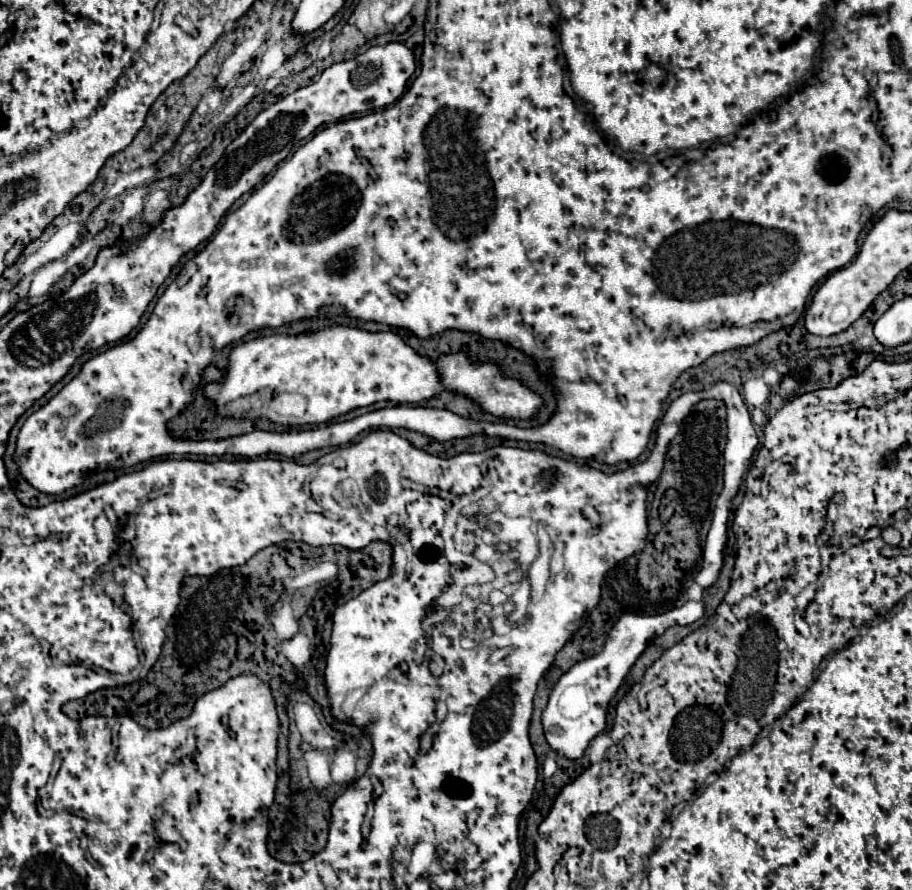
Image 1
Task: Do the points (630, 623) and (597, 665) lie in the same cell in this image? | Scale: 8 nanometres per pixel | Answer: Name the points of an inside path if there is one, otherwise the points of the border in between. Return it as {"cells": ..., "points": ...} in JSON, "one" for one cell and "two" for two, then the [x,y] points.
{"cells":"one","points":[[622,625]]}

